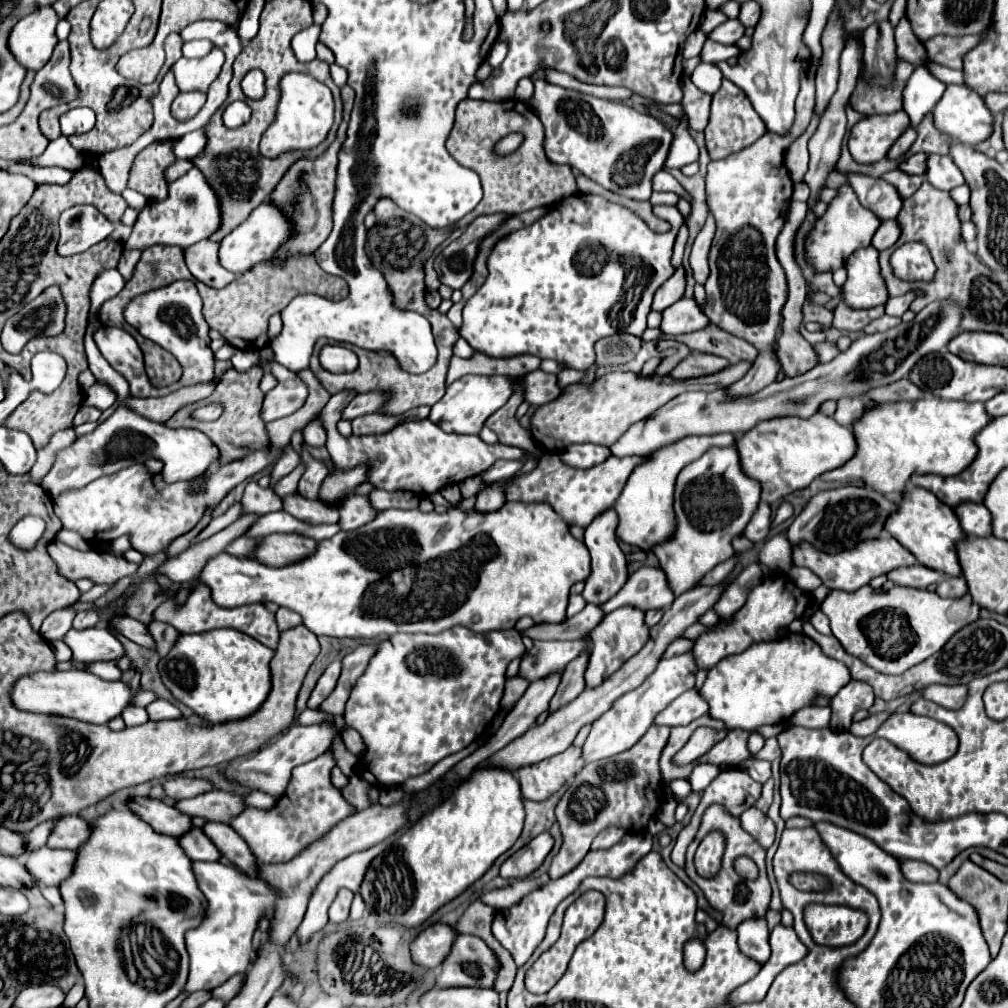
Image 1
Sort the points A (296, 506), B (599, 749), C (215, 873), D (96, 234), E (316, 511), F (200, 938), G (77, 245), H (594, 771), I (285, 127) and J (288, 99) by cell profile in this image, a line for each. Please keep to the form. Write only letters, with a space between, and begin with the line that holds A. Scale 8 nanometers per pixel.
A E
B
C F
D G
H
I J

